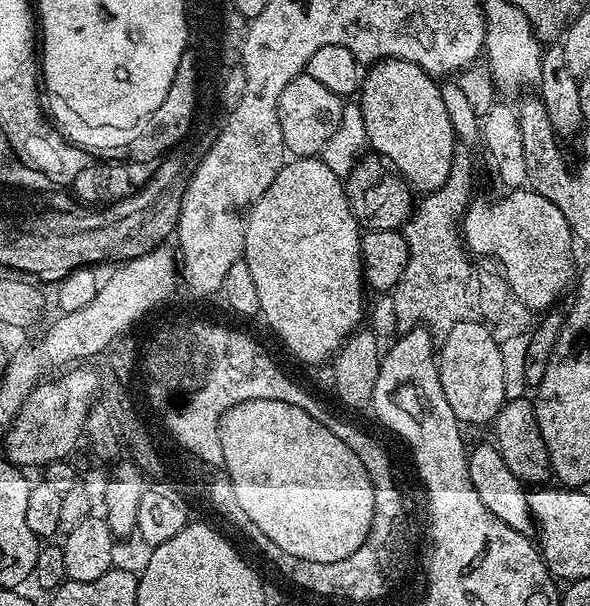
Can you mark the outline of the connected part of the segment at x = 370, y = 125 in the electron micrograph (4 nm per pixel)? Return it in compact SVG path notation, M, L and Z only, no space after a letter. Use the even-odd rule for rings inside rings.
M383 58L372 63L362 77L359 105L363 112L363 124L367 127L368 145L372 149L374 146L377 149L374 151L414 191L439 189L451 172L453 149L459 139L453 133L451 119L447 117L438 79L414 62L402 58Z

